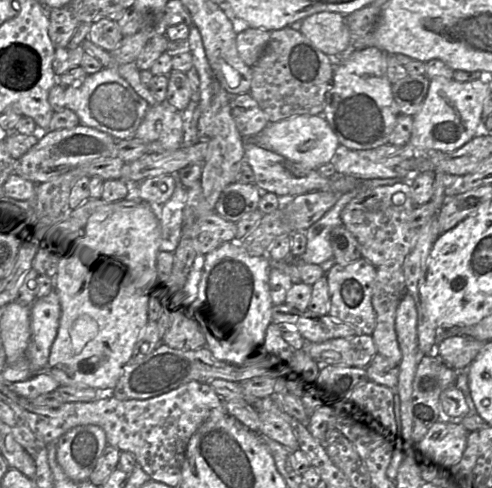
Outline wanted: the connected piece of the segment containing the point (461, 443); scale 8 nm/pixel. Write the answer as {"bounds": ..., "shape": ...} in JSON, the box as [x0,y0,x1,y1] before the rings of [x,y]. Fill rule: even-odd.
{"bounds":[420,417,469,470],"shape":[[[440,417],[430,426],[427,436],[420,440],[421,454],[429,461],[451,470],[462,460],[469,433],[459,421]]]}

